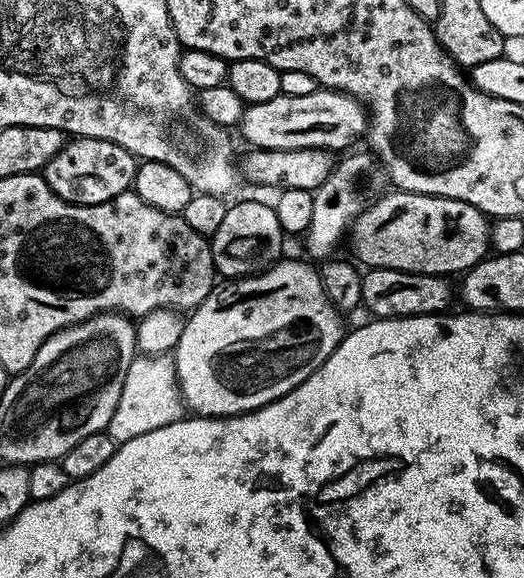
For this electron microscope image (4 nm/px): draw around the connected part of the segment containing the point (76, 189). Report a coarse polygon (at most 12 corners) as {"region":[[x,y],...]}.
{"region":[[80,137],[41,176],[63,201],[96,205],[134,186],[135,154]]}

